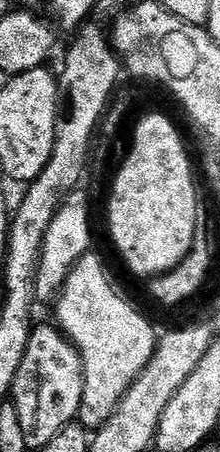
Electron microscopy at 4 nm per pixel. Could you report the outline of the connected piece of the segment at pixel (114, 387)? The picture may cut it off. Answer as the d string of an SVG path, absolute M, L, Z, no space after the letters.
M94 253L82 255L57 292L55 319L59 331L74 344L83 361L84 389L78 422L97 429L109 421L113 409L137 381L155 352L157 331L111 284L111 275Z

